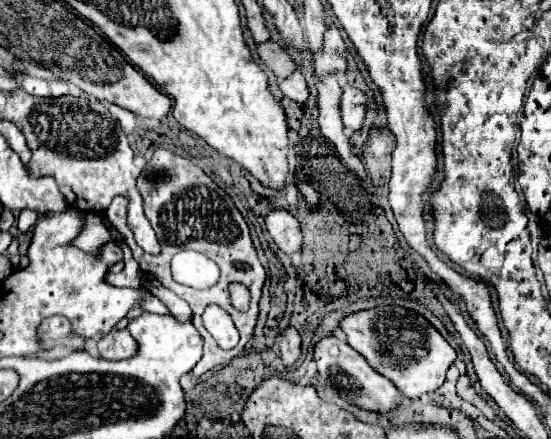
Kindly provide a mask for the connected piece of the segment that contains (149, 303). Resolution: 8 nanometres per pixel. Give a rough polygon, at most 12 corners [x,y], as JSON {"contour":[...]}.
{"contour":[[152,297],[142,303],[144,311],[170,315],[160,299]]}

